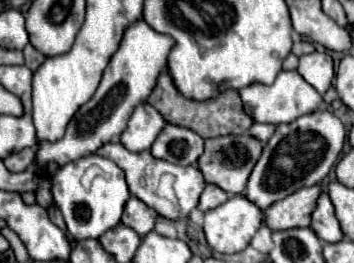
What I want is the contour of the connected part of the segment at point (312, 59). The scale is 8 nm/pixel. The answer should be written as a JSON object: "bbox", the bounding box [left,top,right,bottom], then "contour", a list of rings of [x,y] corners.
{"bbox":[298,53,334,95],"contour":[[[308,53],[300,57],[298,73],[320,93],[324,95],[334,79],[334,63],[328,53]]]}

